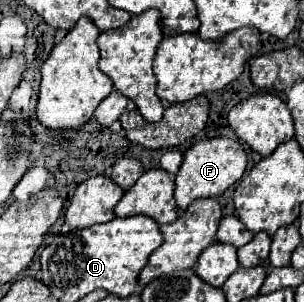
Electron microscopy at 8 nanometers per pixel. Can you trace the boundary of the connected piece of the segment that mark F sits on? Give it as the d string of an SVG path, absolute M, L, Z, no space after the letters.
M229 137L199 139L185 151L183 163L177 171L177 181L175 181L177 207L187 209L199 197L221 195L225 189L229 189L233 183L237 183L243 177L245 167L247 167L247 153L239 141Z

